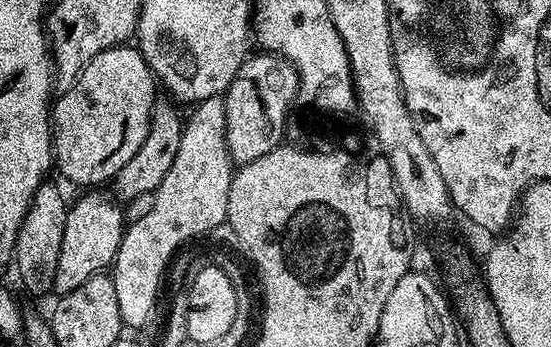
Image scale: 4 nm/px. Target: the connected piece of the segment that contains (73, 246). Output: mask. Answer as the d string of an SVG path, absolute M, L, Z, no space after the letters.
M82 193L78 200L69 204L64 221L64 241L60 241L60 259L56 261L54 291L59 296L80 289L84 281L93 275L101 275L113 264L122 240L124 222L119 204L106 195Z

